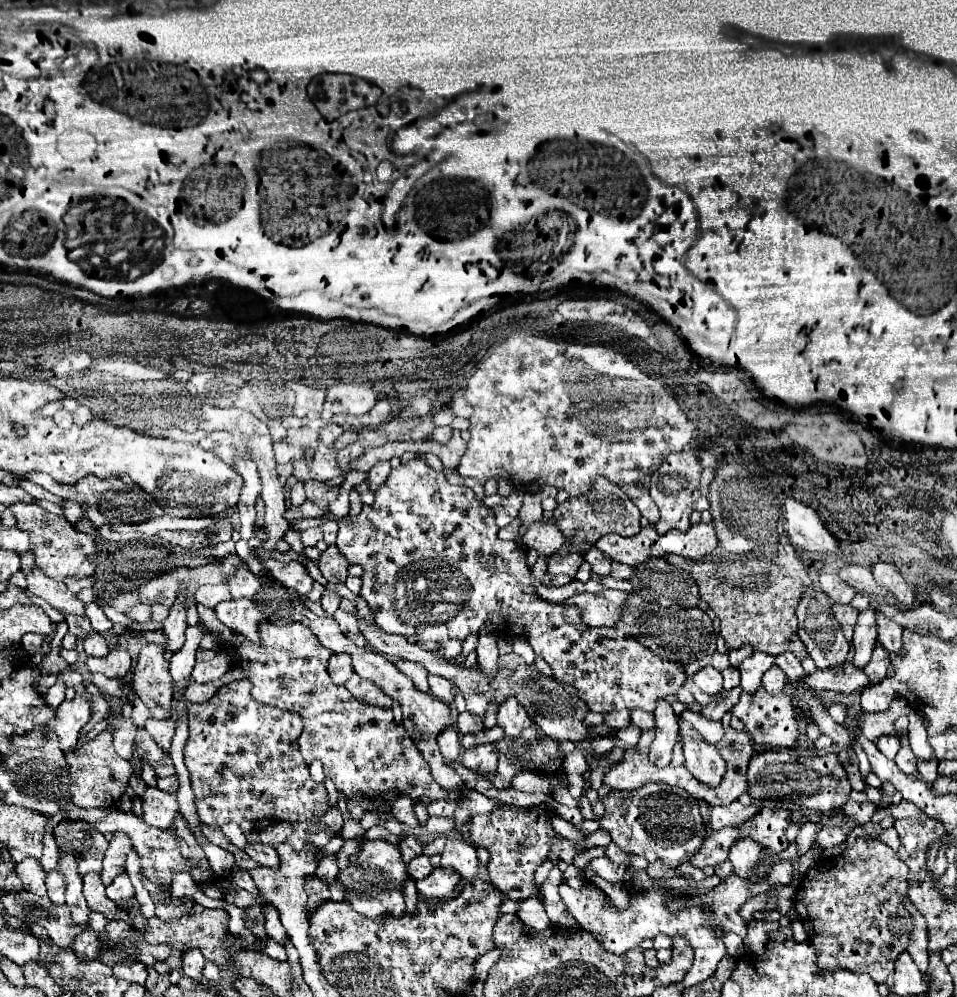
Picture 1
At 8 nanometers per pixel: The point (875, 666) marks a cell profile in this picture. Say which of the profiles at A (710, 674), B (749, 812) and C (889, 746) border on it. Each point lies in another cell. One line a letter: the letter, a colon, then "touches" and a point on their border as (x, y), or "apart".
A: apart
B: apart
C: apart

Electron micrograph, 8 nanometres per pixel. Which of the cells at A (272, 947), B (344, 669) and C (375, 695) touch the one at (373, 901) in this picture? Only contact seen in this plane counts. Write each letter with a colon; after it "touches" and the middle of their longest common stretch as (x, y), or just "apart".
A: apart
B: apart
C: apart

